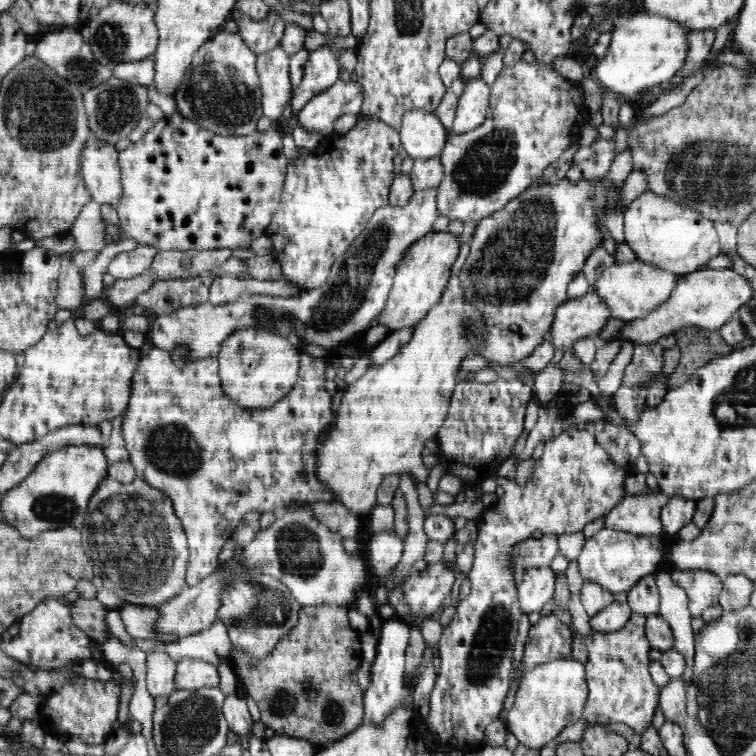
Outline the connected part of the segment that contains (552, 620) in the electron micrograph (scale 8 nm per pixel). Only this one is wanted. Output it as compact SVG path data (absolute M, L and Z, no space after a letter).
M543 613L534 626L530 625L524 646L524 658L516 676L532 671L541 663L572 658L573 639L568 625L555 615Z

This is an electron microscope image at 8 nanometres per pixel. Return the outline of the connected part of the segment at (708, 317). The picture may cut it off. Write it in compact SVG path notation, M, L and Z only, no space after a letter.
M701 268L680 276L670 298L664 304L657 306L644 319L634 320L620 329L618 342L631 340L635 345L657 342L658 338L674 335L674 332L687 327L717 331L734 318L734 314L742 305L750 302L752 295L751 282L738 271L732 268L728 270Z

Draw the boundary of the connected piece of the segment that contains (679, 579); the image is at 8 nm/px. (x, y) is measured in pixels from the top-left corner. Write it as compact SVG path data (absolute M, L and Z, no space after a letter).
M678 571L671 573L676 585L684 588L689 601L689 611L693 617L701 616L707 606L719 604L723 583L710 571Z

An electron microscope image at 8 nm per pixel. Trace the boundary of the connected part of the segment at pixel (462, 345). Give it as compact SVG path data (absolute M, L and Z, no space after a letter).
M462 271L452 275L447 287L437 302L425 314L424 319L414 326L412 338L397 351L396 356L384 364L371 366L358 380L345 389L336 418L336 426L328 434L327 441L320 449L318 458L319 481L334 490L339 500L350 513L366 519L376 506L378 486L386 474L411 473L415 478L426 482L430 465L426 456L426 440L435 438L436 432L447 417L451 396L460 382L458 364L464 356L472 352L479 354L487 338L488 323L471 302L467 302L463 290Z

